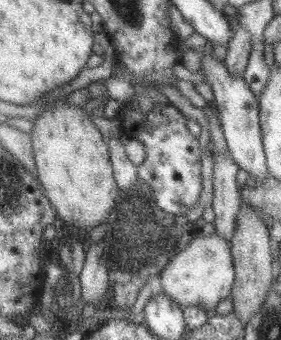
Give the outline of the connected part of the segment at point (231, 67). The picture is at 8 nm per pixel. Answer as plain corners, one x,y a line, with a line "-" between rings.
233,23
233,35
227,41
227,52
223,59
223,65
229,75
242,77
247,64
249,52
251,52
251,37
249,32
241,25

